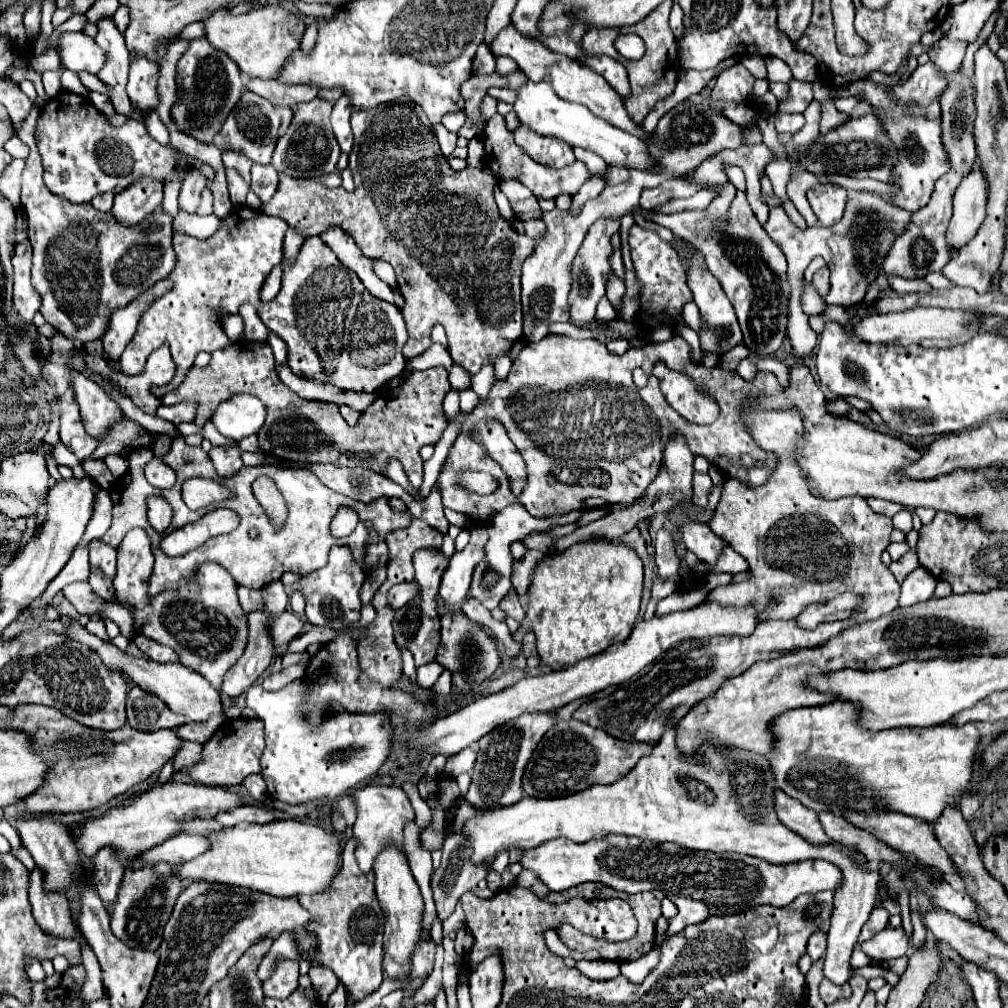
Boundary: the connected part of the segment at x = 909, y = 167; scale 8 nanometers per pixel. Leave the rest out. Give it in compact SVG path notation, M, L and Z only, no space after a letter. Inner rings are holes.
M900 115L902 119L884 119L884 127L892 135L896 147L900 147L900 163L896 165L898 185L902 191L898 195L882 195L884 199L908 209L918 211L922 209L934 191L934 183L950 169L948 153L942 143L942 121L940 119L912 119L912 115Z

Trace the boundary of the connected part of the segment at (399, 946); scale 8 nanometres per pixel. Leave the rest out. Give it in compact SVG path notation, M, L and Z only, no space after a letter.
M384 847L376 863L372 867L374 877L376 877L376 897L380 901L380 907L386 917L386 927L384 927L384 975L386 977L404 977L410 971L410 955L414 951L414 945L418 941L420 929L422 929L422 895L420 887L410 871L408 857L402 849L398 847Z

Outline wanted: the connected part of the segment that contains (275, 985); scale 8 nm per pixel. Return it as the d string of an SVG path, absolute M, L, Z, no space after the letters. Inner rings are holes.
M296 961L278 963L274 975L262 985L264 997L286 999L294 989L298 989L298 965Z

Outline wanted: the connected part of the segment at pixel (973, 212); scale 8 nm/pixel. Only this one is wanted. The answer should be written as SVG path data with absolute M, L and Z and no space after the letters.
M974 167L972 173L962 179L954 193L954 215L948 225L948 245L956 255L980 229L986 215L986 199L984 199L984 179L980 175L980 167Z

